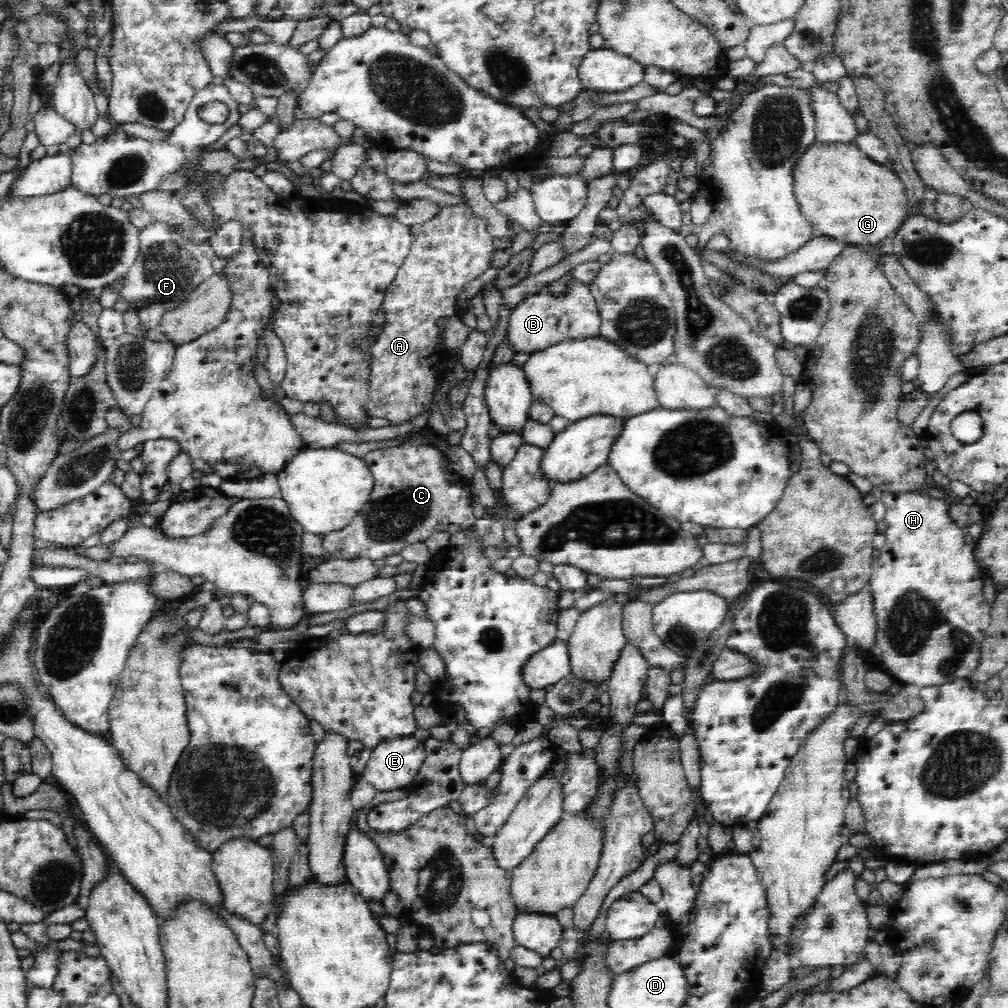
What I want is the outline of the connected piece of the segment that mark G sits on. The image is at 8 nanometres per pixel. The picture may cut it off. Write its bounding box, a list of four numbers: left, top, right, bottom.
[795,143,909,246]

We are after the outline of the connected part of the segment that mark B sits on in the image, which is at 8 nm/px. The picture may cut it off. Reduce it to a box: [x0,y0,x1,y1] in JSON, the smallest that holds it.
[507,280,599,353]

